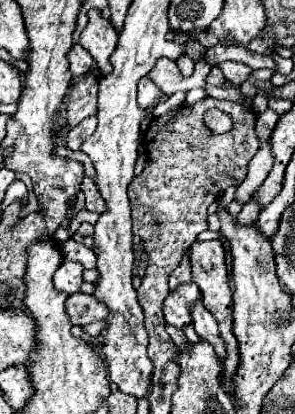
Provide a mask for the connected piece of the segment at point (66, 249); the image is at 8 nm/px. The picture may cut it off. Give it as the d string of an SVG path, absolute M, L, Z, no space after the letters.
M69 239L61 245L61 251L63 251L65 259L79 261L85 269L95 269L95 253L89 247L85 247L83 243L77 243L75 239Z

